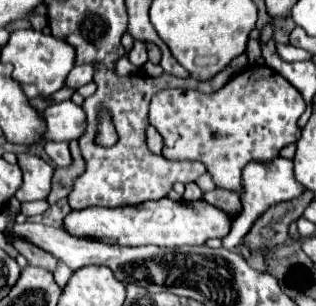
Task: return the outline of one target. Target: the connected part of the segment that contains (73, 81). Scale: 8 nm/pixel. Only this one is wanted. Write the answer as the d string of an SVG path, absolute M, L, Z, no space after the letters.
M90 65L74 67L74 69L70 71L68 79L66 79L66 87L70 87L70 89L78 89L78 87L90 83L92 77L94 77L94 67L90 67Z

